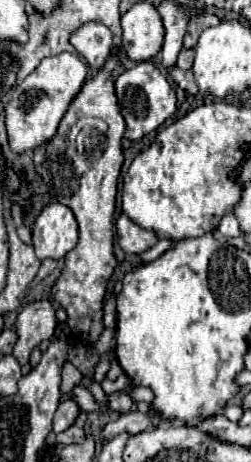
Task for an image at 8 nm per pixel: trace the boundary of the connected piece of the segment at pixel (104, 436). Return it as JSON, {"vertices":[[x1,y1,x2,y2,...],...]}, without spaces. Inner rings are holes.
{"vertices":[[130,411,130,413,122,413,116,421,110,421,102,433,100,433,100,443,108,443,114,435,120,433,130,433,130,435,138,435,142,431,146,431,150,427,150,417,142,415,140,411]]}

